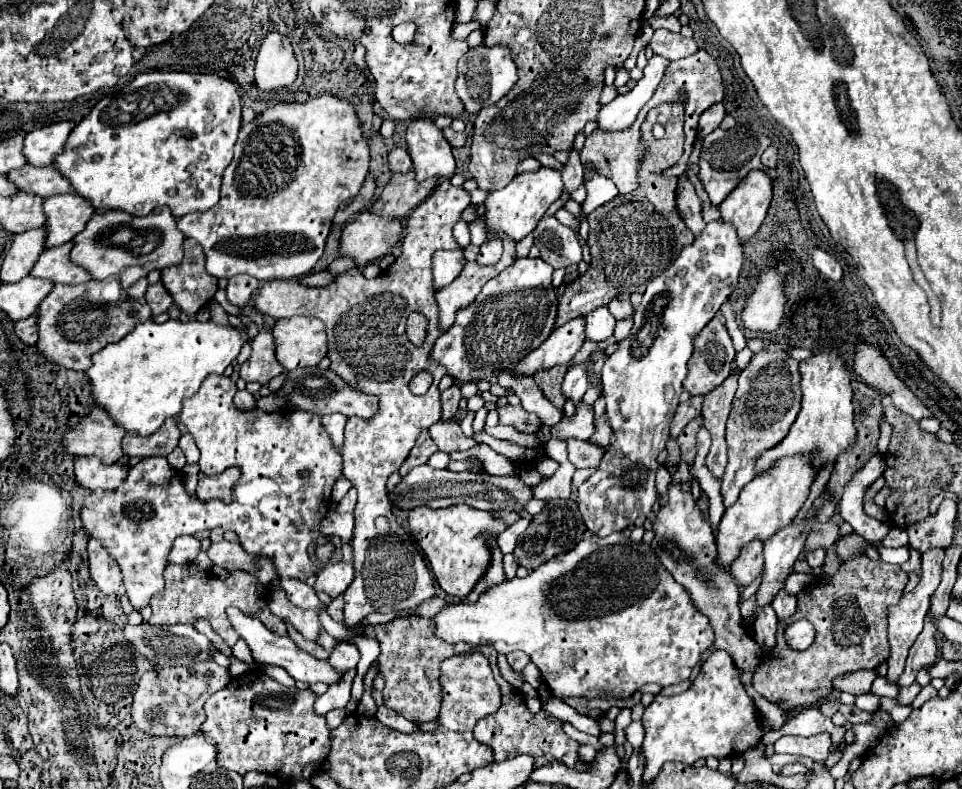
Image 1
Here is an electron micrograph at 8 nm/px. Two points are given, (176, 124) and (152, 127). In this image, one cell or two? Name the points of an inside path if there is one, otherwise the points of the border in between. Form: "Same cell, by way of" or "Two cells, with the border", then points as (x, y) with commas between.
Same cell, by way of (164, 122)

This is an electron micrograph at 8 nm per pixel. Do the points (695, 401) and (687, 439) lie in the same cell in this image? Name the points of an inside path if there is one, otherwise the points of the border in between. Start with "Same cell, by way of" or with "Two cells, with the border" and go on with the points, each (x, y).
Two cells, with the border (676, 439), (680, 435), (680, 432), (682, 432), (682, 430), (692, 420), (695, 420), (697, 417), (701, 417)

